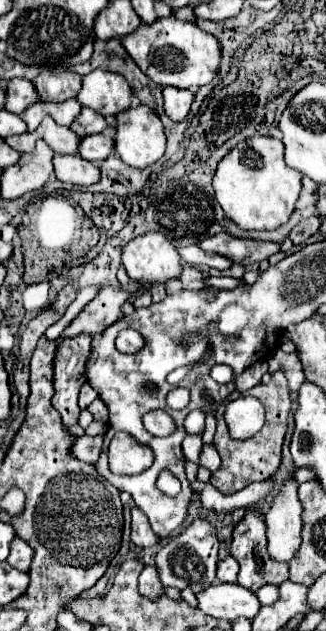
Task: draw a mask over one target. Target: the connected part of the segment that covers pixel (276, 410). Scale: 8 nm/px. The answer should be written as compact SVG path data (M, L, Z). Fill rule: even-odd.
M274 373L270 383L268 385L256 385L252 387L248 393L244 395L252 395L256 397L264 407L266 407L266 423L264 423L264 429L260 429L254 437L250 439L244 439L244 441L234 441L230 439L228 435L228 427L226 427L226 421L224 421L224 405L228 401L234 401L236 397L240 397L240 393L232 393L224 403L218 405L216 409L216 419L218 419L218 427L216 427L216 435L214 435L214 445L222 457L222 465L218 471L214 471L210 475L210 483L224 495L232 495L240 489L244 489L246 485L250 483L256 483L256 481L264 481L268 477L274 475L274 471L280 467L280 461L282 461L282 441L284 441L284 435L286 435L286 421L288 421L288 415L290 415L290 397L288 397L288 383L286 383L286 377L284 373Z

